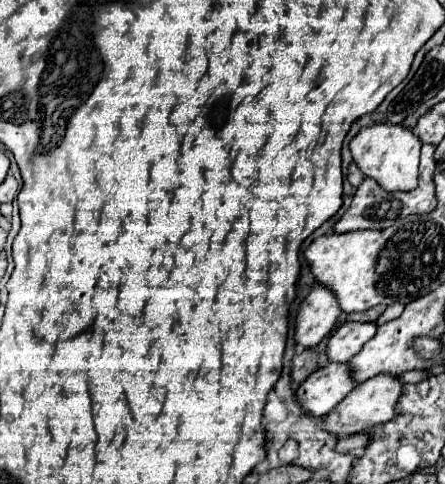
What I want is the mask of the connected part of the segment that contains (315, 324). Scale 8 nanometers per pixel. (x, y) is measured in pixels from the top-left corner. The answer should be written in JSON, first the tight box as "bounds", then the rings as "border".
{"bounds":[295,285,339,349],"border":[[[313,285],[311,293],[301,301],[295,317],[295,345],[305,349],[317,347],[333,329],[339,319],[339,307],[327,289]]]}

